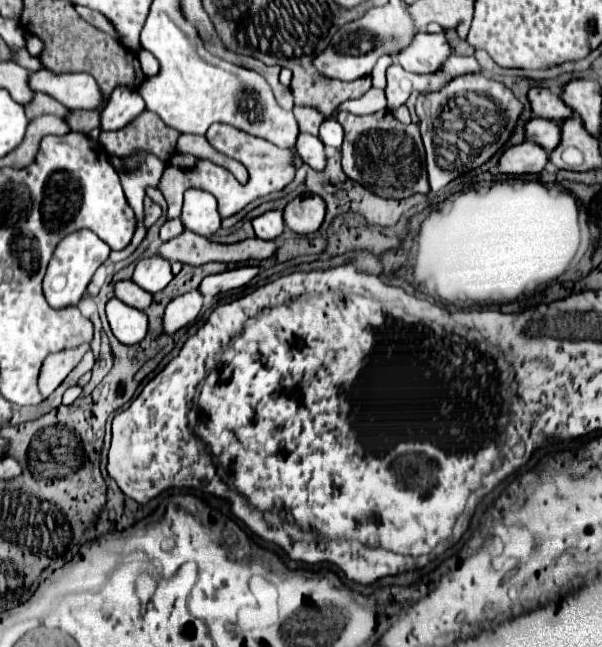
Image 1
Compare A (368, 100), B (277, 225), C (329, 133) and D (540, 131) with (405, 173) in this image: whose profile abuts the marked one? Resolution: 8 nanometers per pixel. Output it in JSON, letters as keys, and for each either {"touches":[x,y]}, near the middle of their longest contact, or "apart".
{"A":{"touches":[361,114]},"B":"apart","C":{"touches":[342,129]},"D":"apart"}

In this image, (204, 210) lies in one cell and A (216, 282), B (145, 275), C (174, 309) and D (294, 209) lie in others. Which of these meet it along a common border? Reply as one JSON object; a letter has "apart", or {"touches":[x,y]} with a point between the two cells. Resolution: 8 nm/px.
{"A":"apart","B":"apart","C":"apart","D":"apart"}

